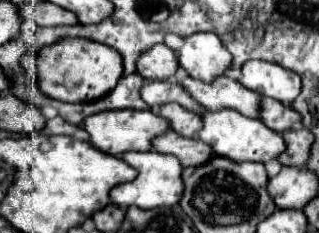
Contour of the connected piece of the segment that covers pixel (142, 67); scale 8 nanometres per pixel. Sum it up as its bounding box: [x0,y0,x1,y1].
[137,44,179,80]

